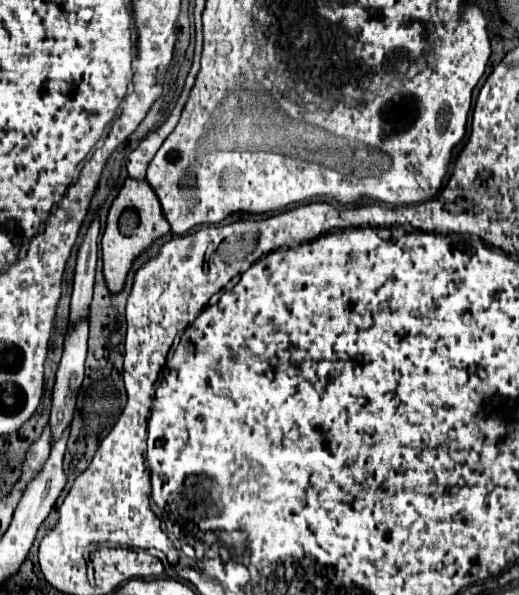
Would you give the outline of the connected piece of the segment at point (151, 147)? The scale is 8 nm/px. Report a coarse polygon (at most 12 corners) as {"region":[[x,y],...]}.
{"region":[[169,115],[127,157],[127,171],[145,177],[149,161],[177,125],[179,115]]}

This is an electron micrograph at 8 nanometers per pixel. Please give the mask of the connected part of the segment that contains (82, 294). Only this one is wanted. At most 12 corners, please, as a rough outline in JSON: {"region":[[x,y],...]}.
{"region":[[99,219],[77,251],[71,325],[89,311],[93,295]]}

